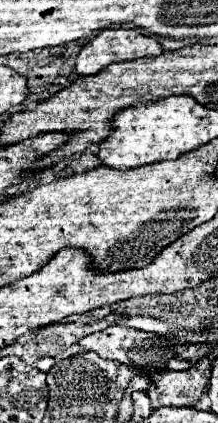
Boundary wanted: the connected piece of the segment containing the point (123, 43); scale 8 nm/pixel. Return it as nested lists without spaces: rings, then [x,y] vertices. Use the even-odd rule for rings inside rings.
[[[106,29],[82,47],[76,59],[76,73],[94,75],[110,63],[156,57],[160,53],[162,45],[138,29]]]

